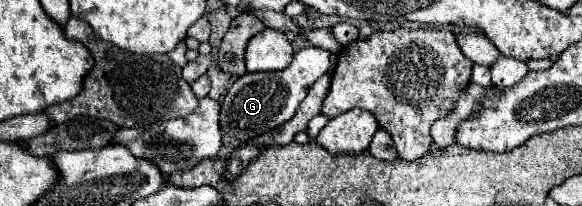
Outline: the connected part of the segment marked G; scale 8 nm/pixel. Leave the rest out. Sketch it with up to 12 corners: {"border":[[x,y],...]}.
{"border":[[298,50],[284,70],[246,72],[220,110],[248,142],[296,114],[330,68],[330,52]]}

